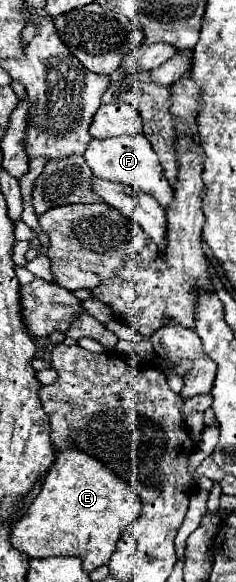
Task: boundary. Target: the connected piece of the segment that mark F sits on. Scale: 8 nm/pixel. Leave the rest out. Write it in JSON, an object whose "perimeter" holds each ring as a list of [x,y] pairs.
{"perimeter":[[[123,135],[123,137],[109,137],[109,139],[91,139],[83,153],[87,165],[91,167],[93,175],[101,179],[113,179],[117,183],[127,183],[139,191],[145,191],[153,195],[161,207],[167,207],[173,197],[171,197],[171,185],[163,175],[163,167],[157,159],[157,155],[151,149],[149,139],[145,135]]]}

